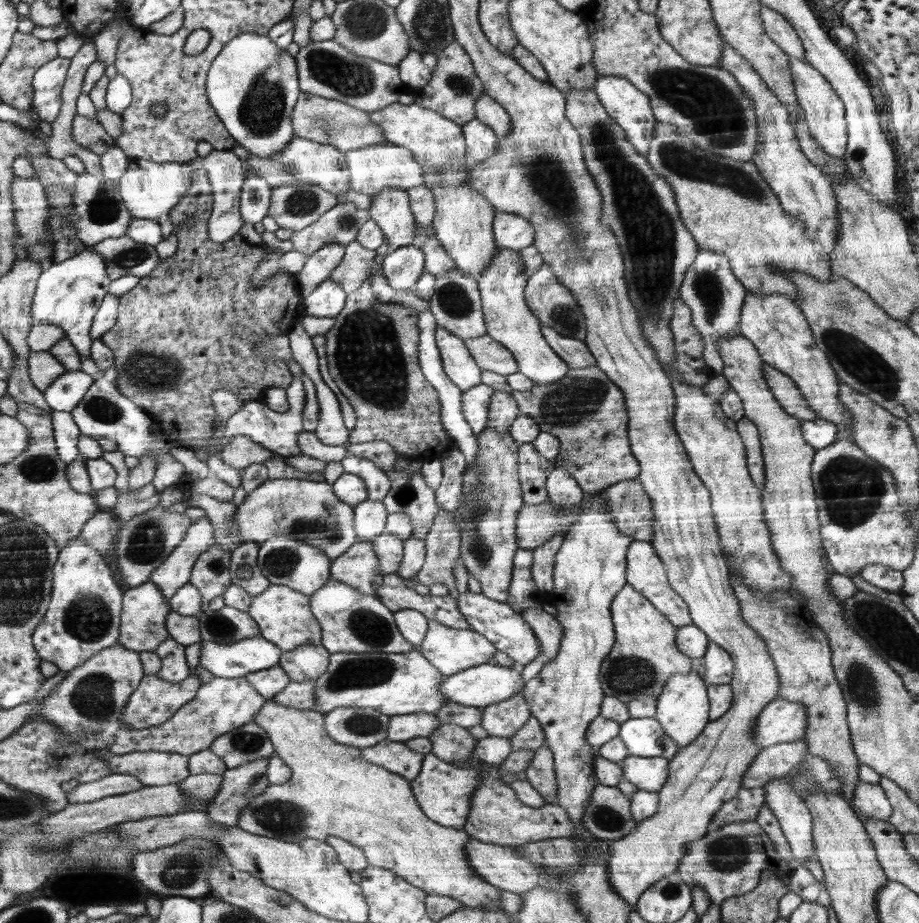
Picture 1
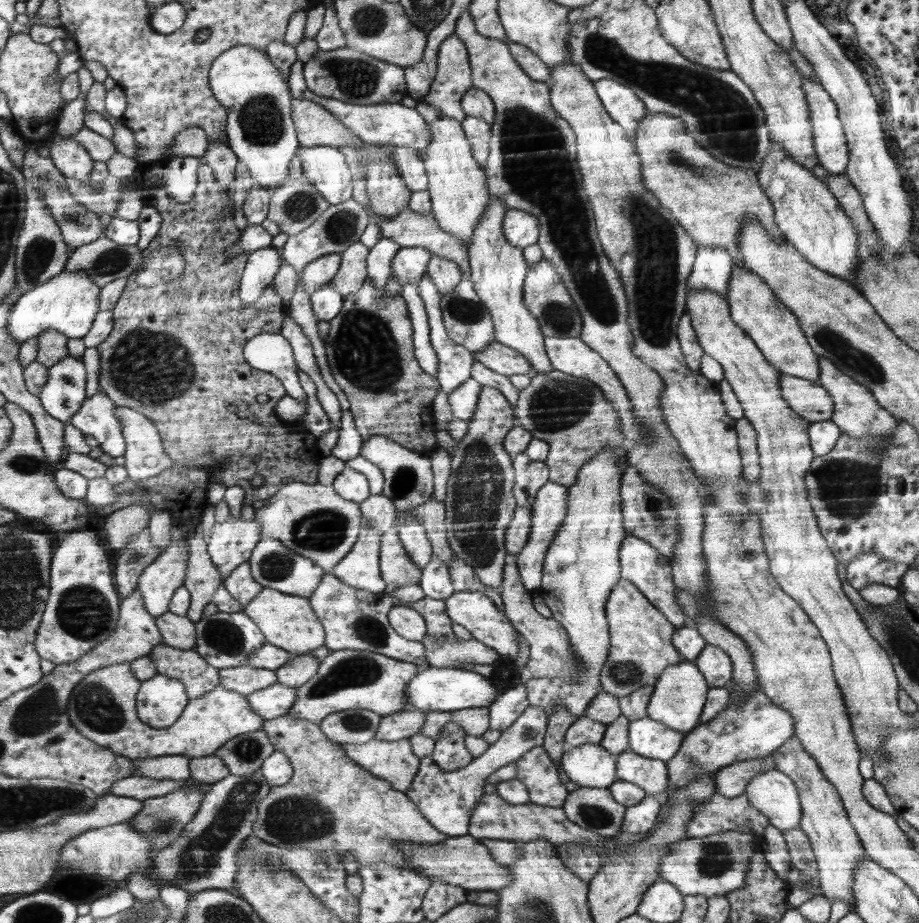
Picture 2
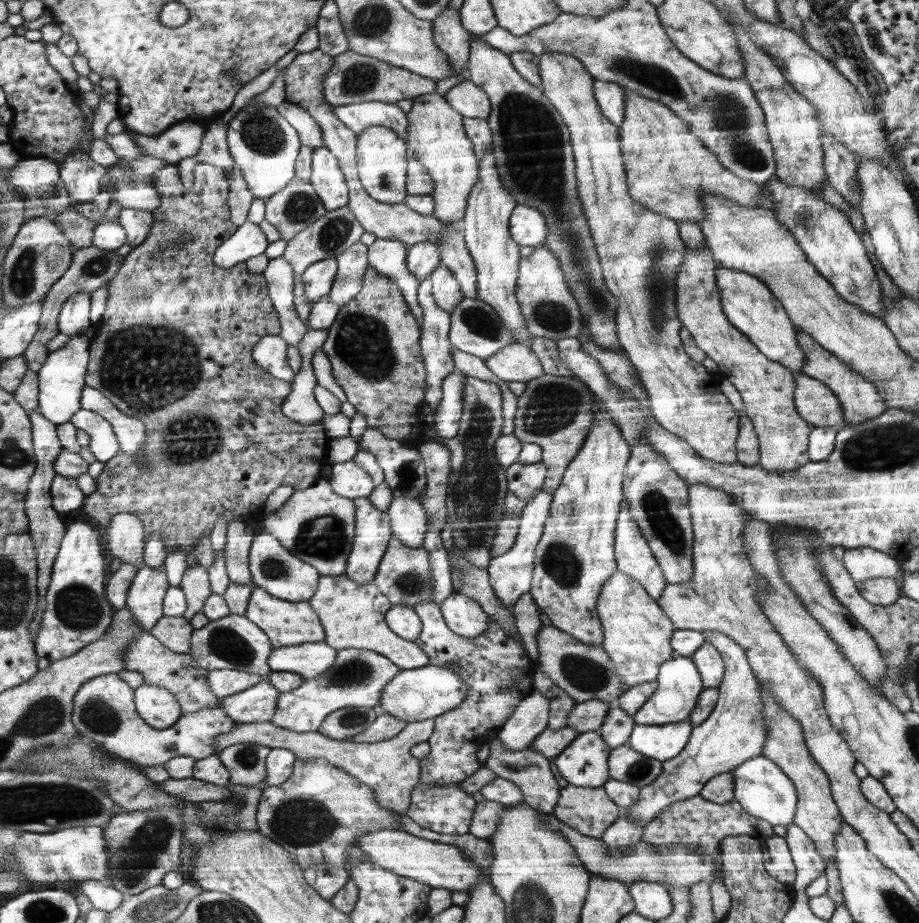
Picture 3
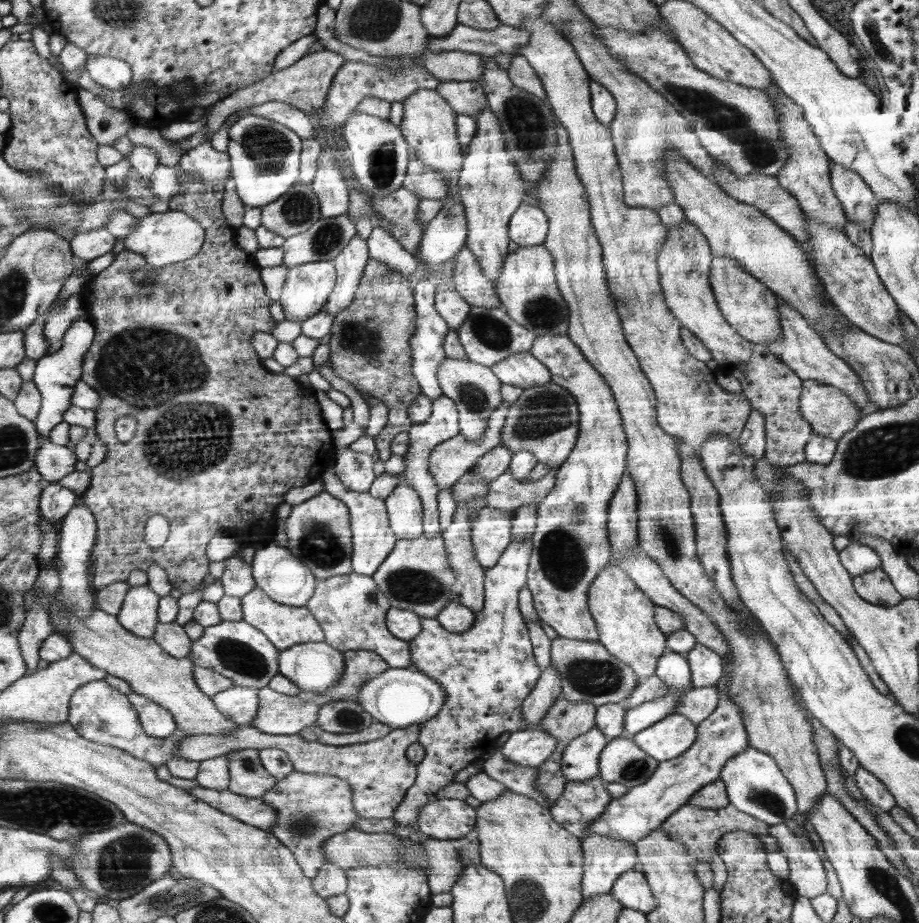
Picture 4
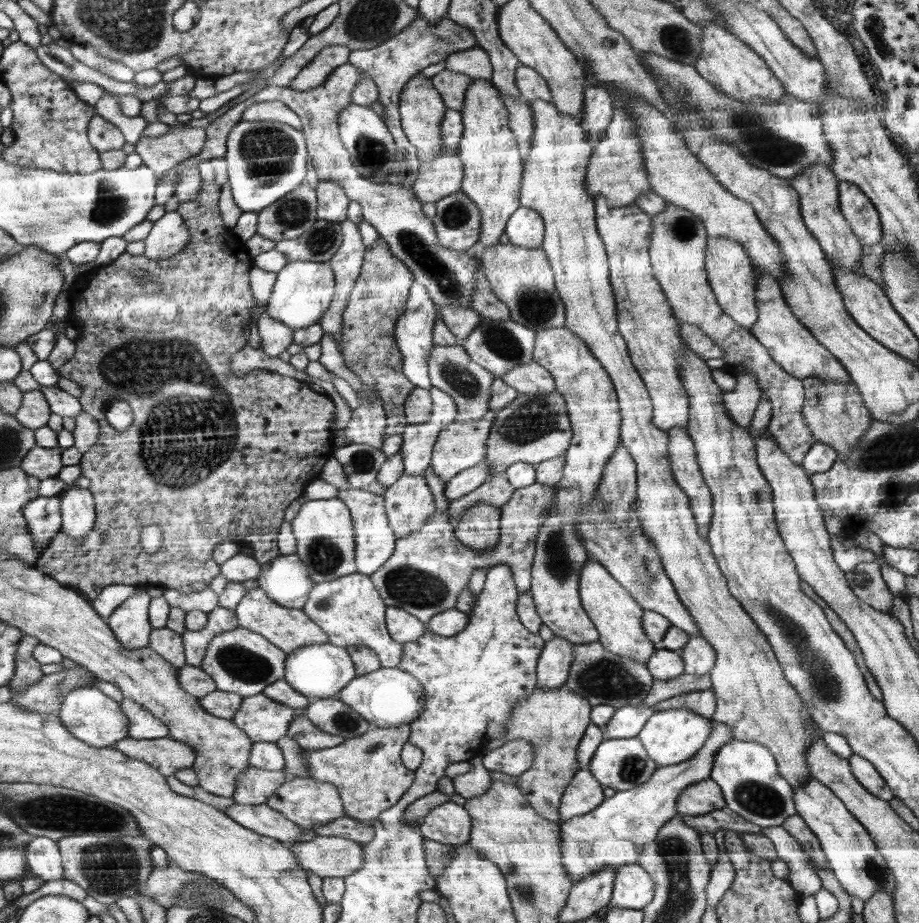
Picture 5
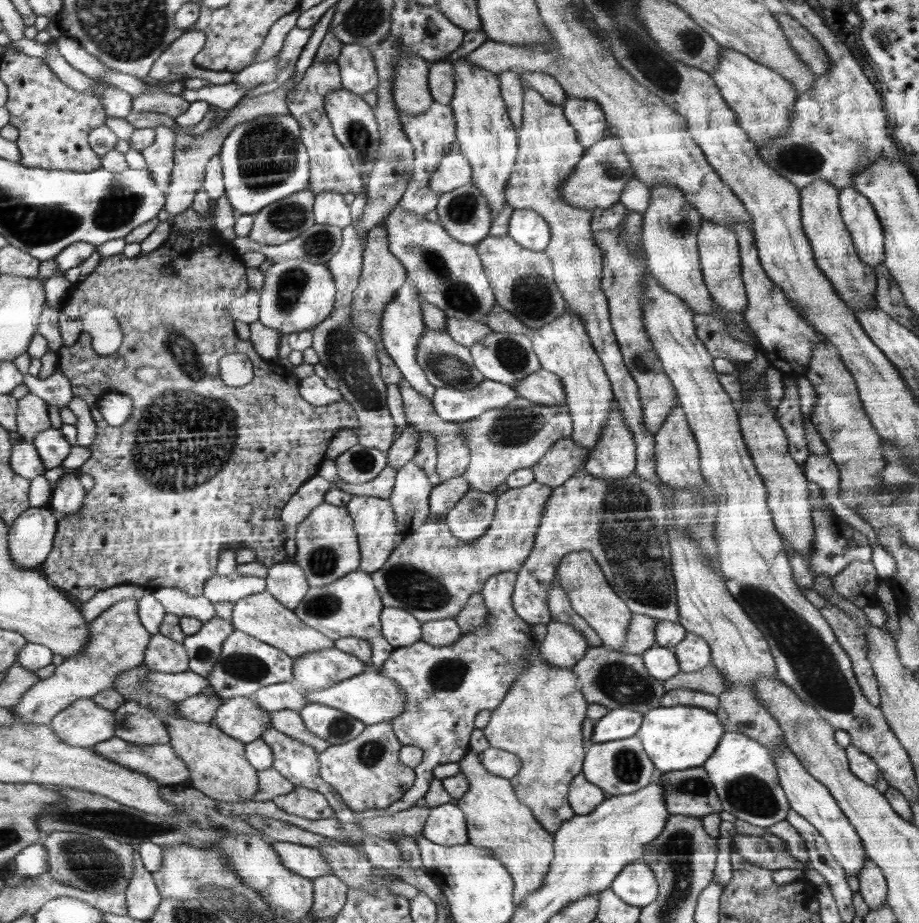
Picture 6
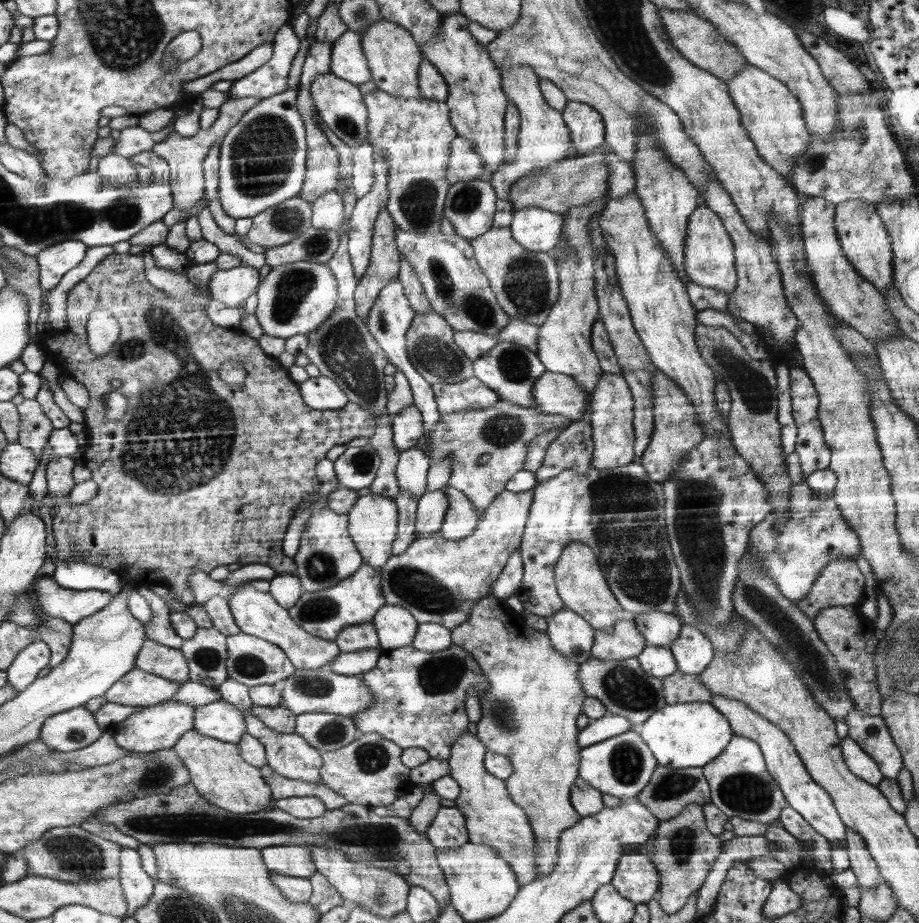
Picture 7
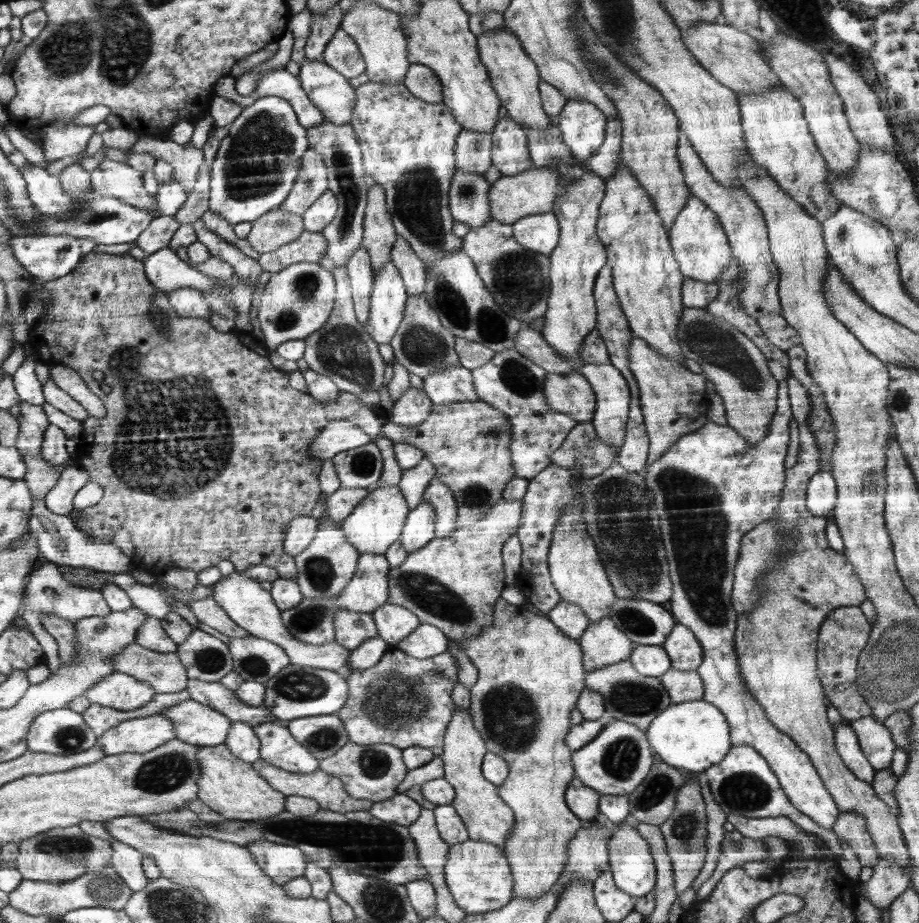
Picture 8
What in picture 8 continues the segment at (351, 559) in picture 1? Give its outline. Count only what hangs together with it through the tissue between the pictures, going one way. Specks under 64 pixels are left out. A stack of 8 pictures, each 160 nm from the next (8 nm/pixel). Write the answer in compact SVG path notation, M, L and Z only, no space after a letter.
M378 483L340 525L344 535L347 536L347 542L356 547L361 554L384 555L402 536L409 512L407 499L399 489L399 485Z

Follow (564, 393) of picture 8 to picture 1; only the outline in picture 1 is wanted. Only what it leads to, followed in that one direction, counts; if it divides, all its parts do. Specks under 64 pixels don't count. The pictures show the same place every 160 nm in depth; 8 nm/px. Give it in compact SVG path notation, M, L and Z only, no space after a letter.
M490 336L468 338L468 341L464 342L471 351L475 362L479 363L483 370L497 372L508 378L519 370L512 351Z

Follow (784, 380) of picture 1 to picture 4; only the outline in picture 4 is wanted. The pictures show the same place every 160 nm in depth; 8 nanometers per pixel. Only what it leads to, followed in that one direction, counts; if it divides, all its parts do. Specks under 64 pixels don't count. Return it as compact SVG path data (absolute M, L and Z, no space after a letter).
M817 380L803 381L803 394L800 395L799 410L803 417L811 423L814 433L837 441L840 441L845 434L851 432L861 420L861 410L848 395L838 390L835 386Z

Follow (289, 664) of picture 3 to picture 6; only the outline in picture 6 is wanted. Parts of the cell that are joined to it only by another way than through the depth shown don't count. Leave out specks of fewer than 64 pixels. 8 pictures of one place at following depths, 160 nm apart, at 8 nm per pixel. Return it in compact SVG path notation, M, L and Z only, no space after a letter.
M335 646L328 650L309 652L294 660L294 680L304 690L322 689L331 682L337 683L350 677L358 676L369 665L356 655L351 655Z

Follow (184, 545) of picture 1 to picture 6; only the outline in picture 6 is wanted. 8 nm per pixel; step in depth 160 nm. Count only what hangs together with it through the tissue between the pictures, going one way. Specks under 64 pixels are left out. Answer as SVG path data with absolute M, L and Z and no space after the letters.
M122 599L116 602L104 613L96 617L87 626L91 631L90 642L75 656L65 658L62 664L57 665L54 674L46 679L40 679L33 687L24 692L23 697L13 706L13 713L20 722L26 724L49 724L58 713L62 713L79 698L92 698L96 694L110 690L115 686L117 676L143 664L147 646L150 644L151 634L139 619L139 603L136 599Z

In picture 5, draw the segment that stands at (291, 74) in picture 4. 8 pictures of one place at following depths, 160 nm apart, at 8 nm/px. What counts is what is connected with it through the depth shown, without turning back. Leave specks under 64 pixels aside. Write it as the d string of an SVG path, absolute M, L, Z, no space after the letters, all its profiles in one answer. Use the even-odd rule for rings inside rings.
M327 46L326 49L320 50L309 65L304 66L288 87L302 92L320 86L335 68L348 63L350 52L347 46ZM157 106L156 109L157 120L169 124L170 130L161 137L140 137L135 144L135 151L146 166L152 167L162 177L166 170L196 156L202 150L207 136L202 128L190 127L183 118L168 112L163 106Z

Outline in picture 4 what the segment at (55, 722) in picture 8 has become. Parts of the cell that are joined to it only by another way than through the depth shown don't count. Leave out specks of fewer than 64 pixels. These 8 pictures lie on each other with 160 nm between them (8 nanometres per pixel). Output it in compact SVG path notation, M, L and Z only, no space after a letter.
M103 678L76 689L70 703L70 716L68 716L67 721L79 731L83 738L127 751L136 758L151 763L155 768L165 765L174 758L180 740L190 736L180 729L176 730L176 733L170 737L165 738L148 735L143 729L138 711L132 706L127 695L112 688Z

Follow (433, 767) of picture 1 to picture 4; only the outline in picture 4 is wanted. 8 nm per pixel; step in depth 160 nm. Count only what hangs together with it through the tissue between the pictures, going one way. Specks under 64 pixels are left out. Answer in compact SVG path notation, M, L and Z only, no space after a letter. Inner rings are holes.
M550 664L542 672L535 688L523 702L523 718L527 728L539 726L540 719L547 714L547 710L555 704L563 694L561 676ZM430 798L418 811L419 830L432 839L466 837L475 828L476 810L465 800Z

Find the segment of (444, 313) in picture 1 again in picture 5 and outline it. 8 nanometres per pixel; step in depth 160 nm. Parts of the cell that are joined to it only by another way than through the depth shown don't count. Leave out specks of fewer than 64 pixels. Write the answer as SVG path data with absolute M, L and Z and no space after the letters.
M480 318L480 326L476 327L468 339L460 344L480 366L490 370L496 377L500 377L519 364L528 364L533 361L536 337L536 332L530 327L522 326L510 319Z

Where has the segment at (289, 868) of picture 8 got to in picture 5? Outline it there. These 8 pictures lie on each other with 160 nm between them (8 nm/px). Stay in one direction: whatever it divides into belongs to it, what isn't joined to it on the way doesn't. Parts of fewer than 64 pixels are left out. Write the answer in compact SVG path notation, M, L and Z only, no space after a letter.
M316 835L312 840L289 846L299 866L322 879L348 877L362 868L364 844L347 838Z

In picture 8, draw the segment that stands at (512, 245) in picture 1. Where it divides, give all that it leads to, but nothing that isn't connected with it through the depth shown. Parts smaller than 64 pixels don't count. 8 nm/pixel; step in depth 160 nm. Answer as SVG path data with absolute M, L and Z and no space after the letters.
M551 210L520 218L513 226L518 243L530 250L549 256L559 244L562 228L559 226L559 219Z

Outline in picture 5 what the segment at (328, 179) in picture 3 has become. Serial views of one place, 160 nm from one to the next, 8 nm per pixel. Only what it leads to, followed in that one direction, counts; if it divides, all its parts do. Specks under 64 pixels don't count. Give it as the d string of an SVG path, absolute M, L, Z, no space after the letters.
M321 180L318 190L318 220L343 223L347 220L347 206L351 199L338 182Z

